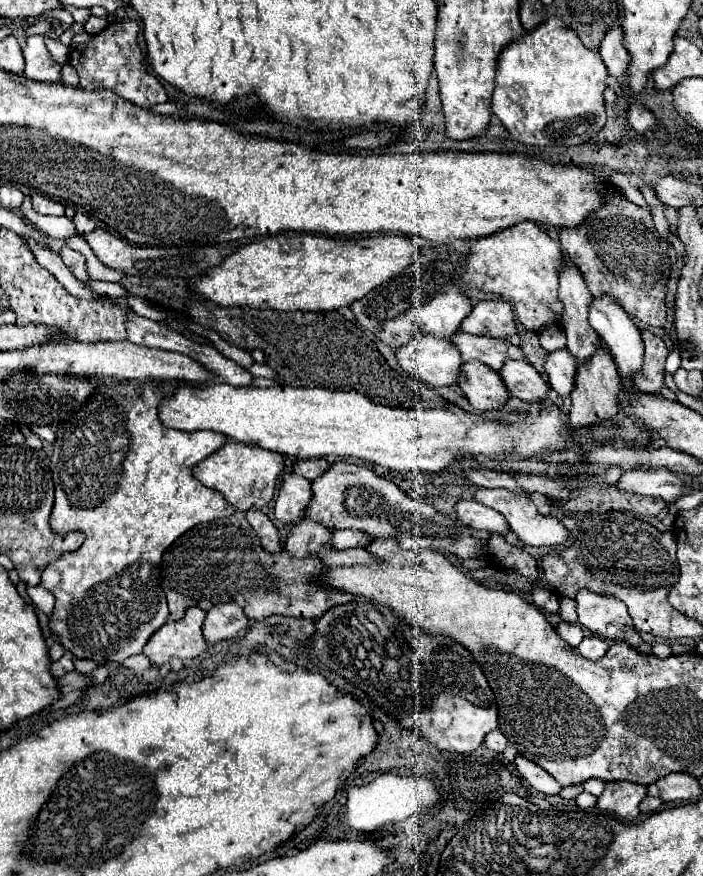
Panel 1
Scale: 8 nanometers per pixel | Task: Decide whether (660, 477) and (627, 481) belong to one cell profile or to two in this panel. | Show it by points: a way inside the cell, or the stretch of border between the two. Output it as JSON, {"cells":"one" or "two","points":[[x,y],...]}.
{"cells":"one","points":[[644,479]]}

